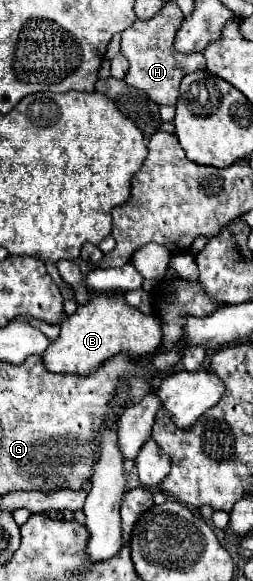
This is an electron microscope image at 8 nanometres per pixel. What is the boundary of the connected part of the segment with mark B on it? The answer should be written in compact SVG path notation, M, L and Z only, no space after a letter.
M98 294L92 302L78 306L72 316L62 320L60 336L50 342L46 354L42 354L42 362L50 372L70 372L70 374L90 374L104 360L128 350L130 354L150 354L160 346L162 328L160 320L154 314L142 314L140 310L128 306L122 294L106 296Z

